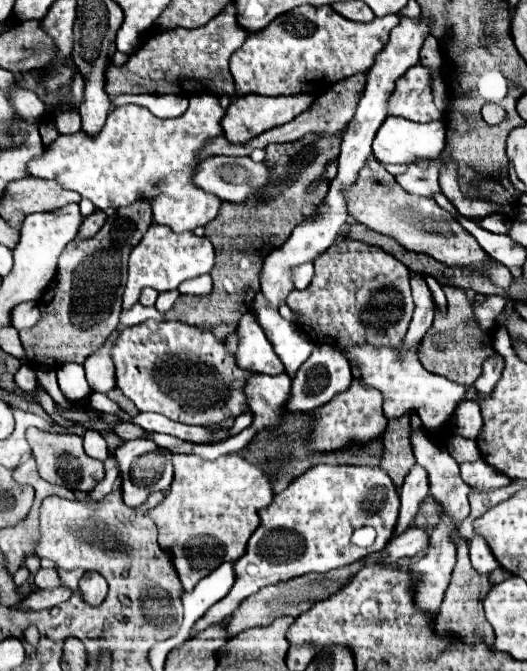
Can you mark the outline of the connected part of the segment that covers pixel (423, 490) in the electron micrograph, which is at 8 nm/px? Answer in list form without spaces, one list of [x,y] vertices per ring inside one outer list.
[[[418,464],[408,472],[404,486],[400,488],[400,516],[398,516],[398,524],[394,530],[394,536],[406,532],[410,528],[410,524],[414,522],[420,504],[424,502],[424,498],[428,496],[428,480],[426,480],[426,470],[420,468]]]

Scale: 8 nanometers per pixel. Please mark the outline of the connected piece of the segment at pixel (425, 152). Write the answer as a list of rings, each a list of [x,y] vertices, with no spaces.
[[[388,116],[378,130],[378,136],[374,138],[374,156],[382,164],[412,164],[416,160],[432,160],[442,154],[444,148],[444,124],[430,122],[430,124],[418,124],[410,120],[400,120],[394,116]]]

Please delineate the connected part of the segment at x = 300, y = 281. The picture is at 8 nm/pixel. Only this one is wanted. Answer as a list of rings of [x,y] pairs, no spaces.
[[[310,262],[300,264],[300,266],[294,266],[294,268],[290,270],[290,278],[292,278],[296,290],[308,288],[308,284],[312,282],[312,276],[314,276],[314,268],[312,268]]]

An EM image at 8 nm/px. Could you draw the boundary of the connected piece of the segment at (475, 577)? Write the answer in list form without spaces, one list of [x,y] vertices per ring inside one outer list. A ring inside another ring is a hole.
[[[462,538],[458,542],[458,558],[456,558],[456,566],[454,566],[454,572],[452,572],[452,580],[450,580],[450,586],[446,590],[446,596],[444,596],[444,602],[440,606],[440,612],[438,612],[438,620],[434,622],[434,626],[438,630],[450,630],[452,634],[460,636],[466,644],[472,644],[474,640],[480,640],[484,638],[486,644],[490,644],[490,648],[494,646],[494,630],[490,628],[486,616],[484,616],[484,608],[482,608],[482,602],[486,598],[486,594],[490,592],[492,584],[490,584],[490,578],[488,574],[478,574],[474,568],[472,568],[472,562],[470,562],[470,552],[468,552],[468,542]]]

